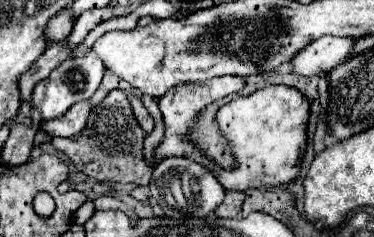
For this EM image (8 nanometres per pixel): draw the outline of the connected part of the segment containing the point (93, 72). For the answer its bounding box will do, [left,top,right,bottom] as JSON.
[31,49,105,121]

